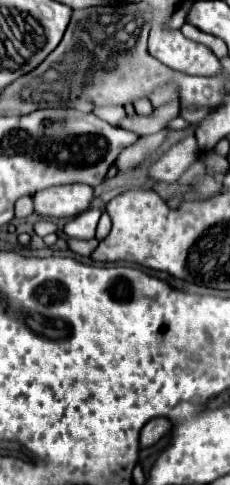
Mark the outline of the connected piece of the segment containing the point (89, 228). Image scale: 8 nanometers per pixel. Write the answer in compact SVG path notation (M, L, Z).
M88 209L88 211L76 215L74 219L70 219L64 225L64 233L72 239L94 239L98 219L100 219L100 211L98 209Z

